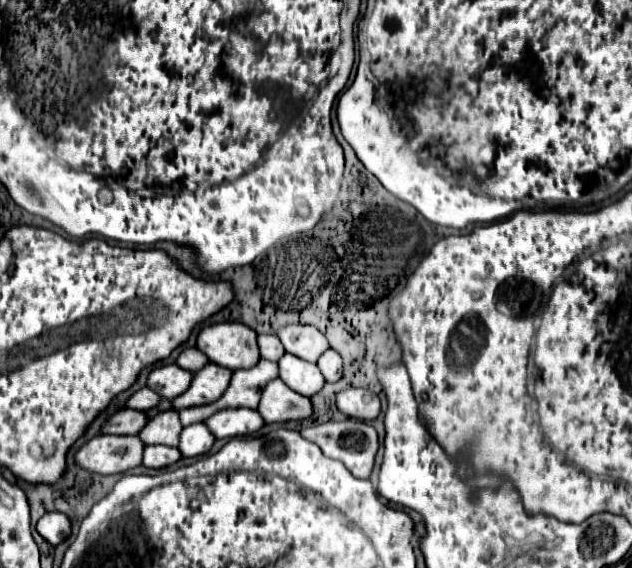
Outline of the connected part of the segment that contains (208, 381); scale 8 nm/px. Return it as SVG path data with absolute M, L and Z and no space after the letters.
M215 363L205 365L201 371L197 371L193 375L191 387L183 395L173 399L173 407L177 411L181 411L187 407L213 403L215 399L219 399L223 395L225 387L229 387L231 375L233 375L233 371L225 369L221 365L215 365Z

